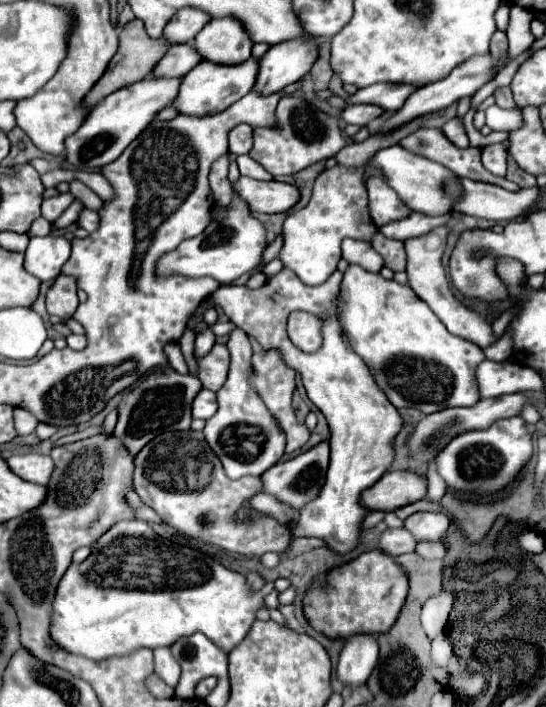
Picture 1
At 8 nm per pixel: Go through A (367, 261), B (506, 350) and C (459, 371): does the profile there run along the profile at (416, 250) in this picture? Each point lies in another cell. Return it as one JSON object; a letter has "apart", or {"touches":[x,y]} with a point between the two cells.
{"A":"apart","B":{"touches":[491,346]},"C":{"touches":[441,320]}}

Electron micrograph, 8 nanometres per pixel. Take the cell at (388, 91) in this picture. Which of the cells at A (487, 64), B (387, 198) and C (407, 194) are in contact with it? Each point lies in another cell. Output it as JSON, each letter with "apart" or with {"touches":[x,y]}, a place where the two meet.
{"A":{"touches":[405,101]},"B":"apart","C":"apart"}

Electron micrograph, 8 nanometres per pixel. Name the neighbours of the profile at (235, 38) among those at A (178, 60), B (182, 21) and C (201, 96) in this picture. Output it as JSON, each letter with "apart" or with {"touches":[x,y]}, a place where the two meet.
{"A":{"touches":[197,50]},"B":{"touches":[201,29]},"C":{"touches":[226,63]}}

